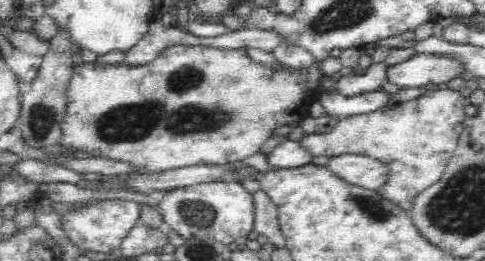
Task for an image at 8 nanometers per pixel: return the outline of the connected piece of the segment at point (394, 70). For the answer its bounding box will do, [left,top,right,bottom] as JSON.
[385,53,464,88]

